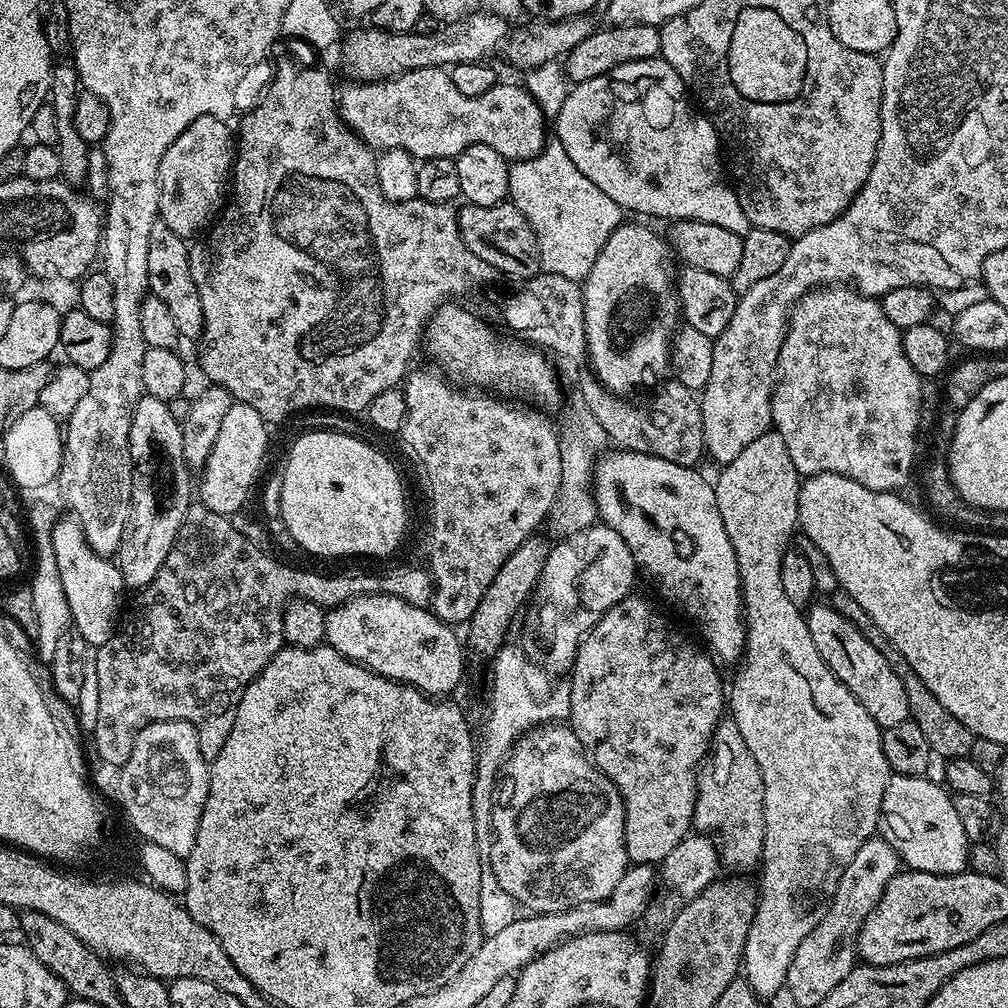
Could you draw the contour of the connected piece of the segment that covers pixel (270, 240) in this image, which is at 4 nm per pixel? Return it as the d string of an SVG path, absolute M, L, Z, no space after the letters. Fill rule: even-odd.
M280 64L277 66L276 73L273 74L272 81L268 84L268 93L261 98L260 105L240 124L238 143L235 145L235 163L230 175L230 199L226 204L228 209L224 208L218 216L220 221L216 220L207 229L208 237L205 240L197 239L195 241L197 244L193 243L188 250L190 278L194 278L194 286L198 286L198 298L202 302L202 318L204 319L204 329L198 341L200 368L209 376L207 379L211 383L226 389L232 395L233 401L246 406L254 406L254 410L258 410L258 414L262 414L262 418L272 426L276 426L279 420L286 419L291 412L300 412L303 408L337 408L340 412L363 413L370 406L370 402L374 402L374 398L382 394L382 390L397 387L409 375L408 363L411 362L416 347L418 349L421 347L424 329L428 327L428 321L431 320L436 309L449 298L476 296L479 292L484 292L485 298L500 311L501 318L513 328L511 329L513 333L525 332L529 336L527 339L533 345L544 350L550 348L565 356L566 359L572 360L574 367L580 368L576 372L576 384L580 387L581 398L584 399L585 406L583 407L587 415L593 416L598 426L602 426L605 437L611 443L612 440L616 443L613 445L617 449L638 454L650 454L654 458L666 458L666 462L678 462L678 466L687 468L699 465L700 456L703 457L705 451L702 410L697 393L682 386L682 382L675 378L668 378L651 393L652 400L646 401L644 408L635 408L631 399L609 392L597 380L589 367L583 287L577 281L562 278L562 274L545 271L541 271L530 280L513 282L505 278L497 268L490 266L490 262L482 262L482 258L478 258L478 254L474 254L474 250L470 250L470 246L462 242L460 217L452 204L426 202L419 198L397 204L392 200L387 200L378 182L376 158L377 153L369 148L341 118L337 85L332 85L331 78L322 69L311 68L308 64Z

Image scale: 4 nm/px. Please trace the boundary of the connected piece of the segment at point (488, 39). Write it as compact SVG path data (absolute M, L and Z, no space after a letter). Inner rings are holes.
M474 14L468 20L445 24L434 34L417 32L384 32L381 28L367 26L356 28L345 35L340 56L344 59L344 72L356 82L386 80L389 76L401 76L403 72L413 72L423 68L444 68L462 62L484 62L492 51L499 49L510 35L509 21L501 16Z

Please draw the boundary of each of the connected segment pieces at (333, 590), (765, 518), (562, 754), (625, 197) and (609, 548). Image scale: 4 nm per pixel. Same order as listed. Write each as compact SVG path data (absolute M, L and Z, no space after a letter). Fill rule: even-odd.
M193 502L188 506L188 513L184 524L178 530L174 546L170 546L170 554L166 554L166 562L162 562L152 573L152 580L145 585L136 605L132 608L132 617L123 621L122 627L104 644L95 649L94 659L96 662L96 673L98 674L98 722L90 733L90 740L100 755L104 764L109 764L112 770L118 770L130 758L130 750L134 746L136 733L142 731L146 726L154 722L166 722L167 720L185 720L194 726L198 734L198 742L205 760L211 762L222 754L222 746L226 746L226 738L230 738L230 726L234 726L234 714L236 713L236 702L244 687L252 681L261 670L267 666L278 654L281 648L285 647L284 639L284 606L289 600L299 598L302 600L313 600L321 608L337 608L351 600L353 596L375 596L383 594L386 596L397 596L402 598L410 606L428 608L432 603L432 595L436 587L432 585L432 574L427 567L421 568L396 568L385 576L319 576L316 572L303 572L300 568L291 568L288 564L279 564L272 556L267 556L258 545L252 540L247 540L238 529L232 525L233 521L222 514L214 514L206 505Z
M770 430L766 434L762 434L762 438L754 438L754 442L750 442L750 446L746 446L746 450L742 450L742 454L738 454L738 458L734 458L734 462L723 465L719 469L720 477L715 477L714 487L716 489L716 501L718 502L718 514L722 514L722 526L726 526L726 534L730 534L730 546L734 546L734 558L738 558L738 574L740 575L740 588L744 591L744 654L739 661L738 667L735 669L736 677L730 680L730 691L726 696L726 704L730 709L730 719L738 726L738 730L742 733L742 739L746 741L746 747L750 749L750 754L754 754L754 762L758 762L758 770L762 770L762 786L764 787L764 797L762 798L762 810L764 811L764 855L762 857L762 869L764 873L761 874L758 884L758 895L756 898L756 913L752 919L752 925L748 931L748 937L744 943L744 962L742 965L743 979L747 980L748 984L755 990L757 996L767 998L767 996L776 996L787 985L788 971L790 970L790 962L794 962L794 950L798 950L798 945L802 942L802 938L806 938L806 934L810 934L810 930L814 930L814 926L818 926L818 922L823 918L825 912L828 911L828 904L832 900L834 890L838 886L838 882L842 878L842 870L846 870L846 866L850 866L850 858L854 858L854 854L858 854L858 846L862 846L862 842L873 839L874 833L877 831L880 822L880 807L882 806L882 794L886 794L886 782L890 775L890 769L887 764L886 757L882 750L881 727L874 722L874 718L870 718L870 714L866 714L866 710L862 706L862 702L858 702L858 698L854 698L854 694L850 694L850 690L845 684L836 677L830 670L830 666L826 666L826 662L822 658L822 654L818 654L818 646L814 646L814 638L810 638L810 630L808 629L808 622L805 613L798 607L790 602L790 598L786 596L782 588L781 571L782 560L784 553L789 550L790 545L794 540L794 529L797 527L800 515L798 514L798 494L800 493L800 486L802 477L800 471L794 466L794 462L790 462L790 450L786 450L786 442L782 442L782 438L775 430Z
M549 722L541 724L538 728L532 728L524 733L519 740L513 744L511 751L507 753L502 764L502 771L497 779L492 797L492 850L487 853L487 863L492 865L491 879L506 890L517 902L524 904L529 913L539 914L541 912L565 912L582 902L598 902L605 900L618 886L622 874L630 867L630 861L626 854L626 842L624 841L624 800L620 792L614 786L614 782L597 768L592 757L585 752L582 742L572 733L571 727L564 722Z
M653 58L651 60L622 62L622 66L614 66L614 70L610 70L598 78L590 78L586 82L575 85L569 91L568 97L562 102L559 112L555 113L554 136L558 143L564 147L566 154L570 154L570 162L574 162L574 166L578 166L578 170L582 170L582 174L586 174L586 178L590 178L590 182L594 182L594 186L598 186L598 190L602 190L602 194L614 198L614 202L618 202L620 209L628 211L629 208L630 211L637 212L640 215L637 217L640 218L657 216L658 219L664 220L663 222L678 220L714 222L718 226L724 227L725 230L734 230L743 234L748 231L750 225L736 197L735 187L726 179L725 165L724 168L720 165L720 156L722 160L720 136L716 133L716 127L712 125L711 120L704 115L703 111L695 110L696 112L692 112L688 100L690 101L690 96L684 87L682 78L664 59Z
M597 522L586 530L578 530L578 534L557 539L548 549L546 566L540 575L539 585L534 593L535 599L540 599L536 608L536 636L544 643L540 652L540 664L552 676L571 673L572 664L576 661L576 652L580 649L580 642L588 635L588 631L622 598L626 598L632 591L632 583L636 580L638 565L632 556L630 546L622 542L622 534L614 530L609 524Z

